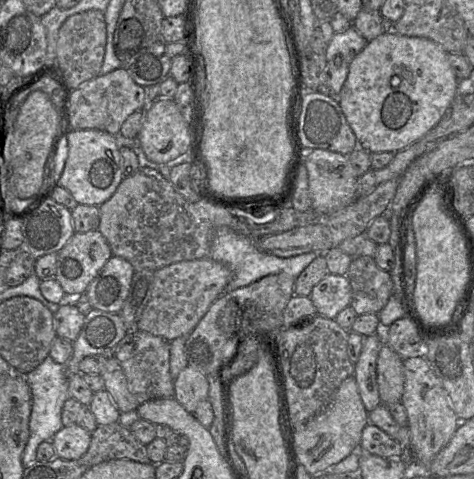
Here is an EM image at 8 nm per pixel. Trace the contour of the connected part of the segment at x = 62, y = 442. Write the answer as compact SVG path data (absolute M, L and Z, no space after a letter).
M77 423L63 426L50 440L55 455L63 460L78 460L88 451L92 433Z

